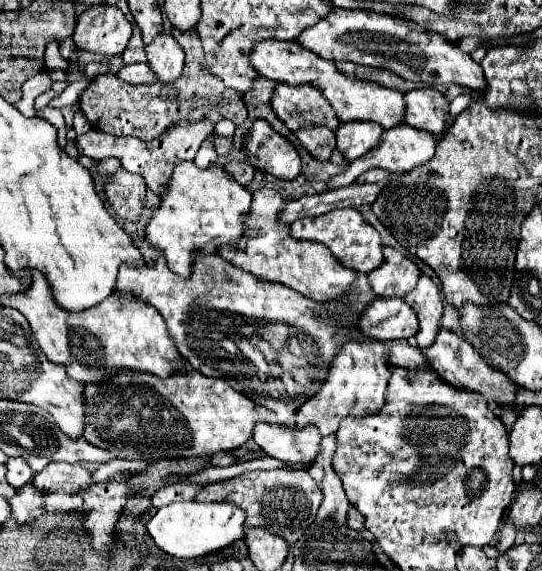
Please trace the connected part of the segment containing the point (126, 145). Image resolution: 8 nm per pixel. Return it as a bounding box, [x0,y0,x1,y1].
[75,121,213,195]

